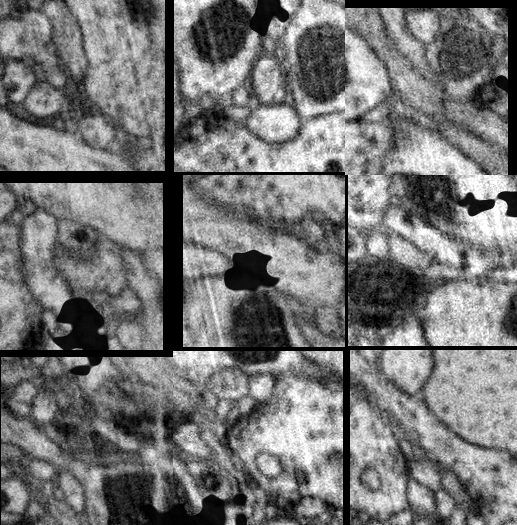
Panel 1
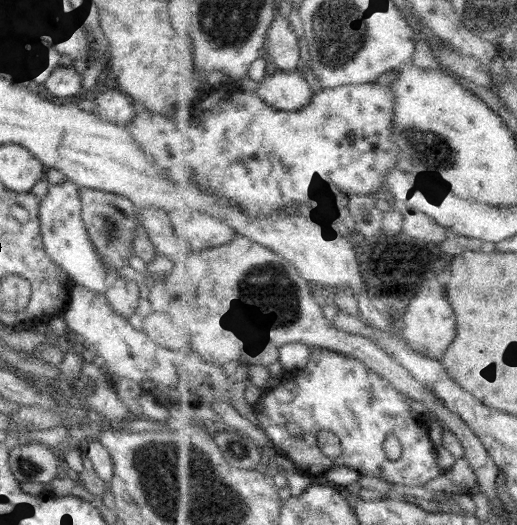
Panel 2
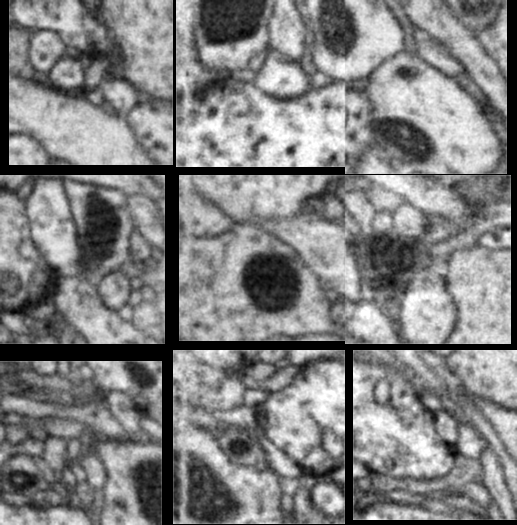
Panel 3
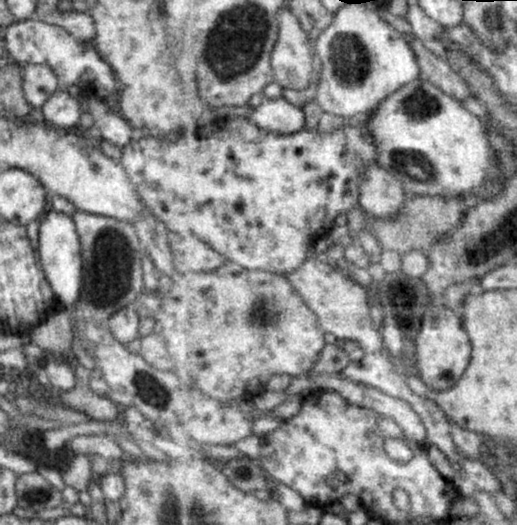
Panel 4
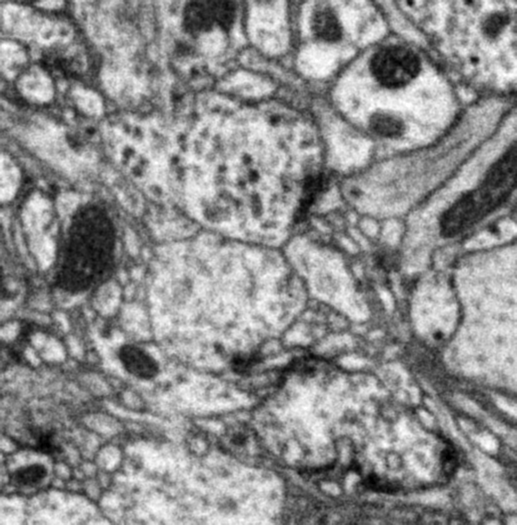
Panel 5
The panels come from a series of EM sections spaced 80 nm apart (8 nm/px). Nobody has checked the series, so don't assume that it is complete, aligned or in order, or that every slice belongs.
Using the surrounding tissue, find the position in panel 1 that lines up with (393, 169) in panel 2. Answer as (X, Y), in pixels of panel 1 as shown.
(378, 199)

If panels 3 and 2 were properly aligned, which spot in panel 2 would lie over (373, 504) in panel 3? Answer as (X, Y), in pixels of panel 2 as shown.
(365, 510)

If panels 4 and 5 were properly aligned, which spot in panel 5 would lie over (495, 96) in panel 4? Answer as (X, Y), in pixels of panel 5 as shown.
(471, 54)

